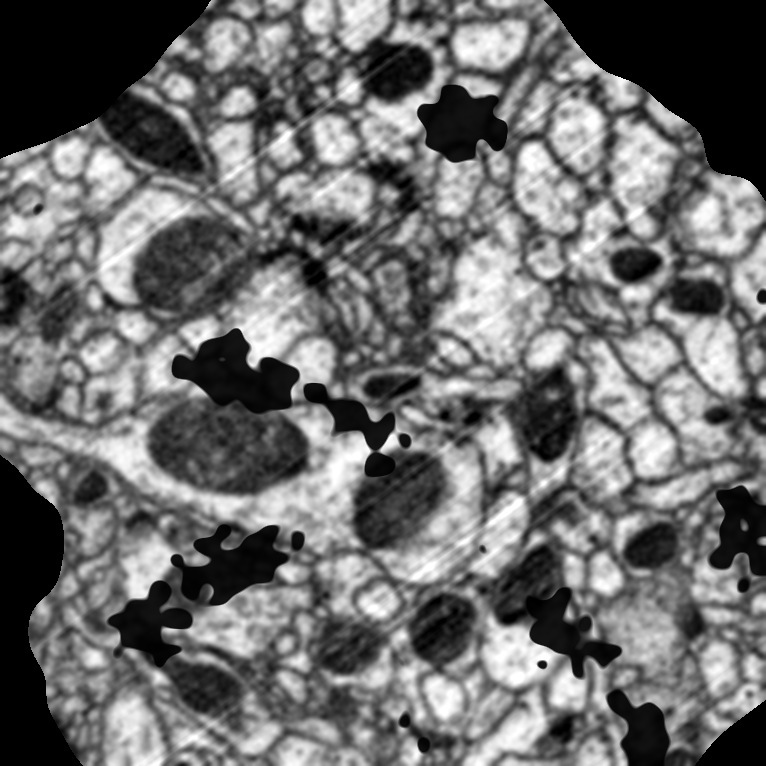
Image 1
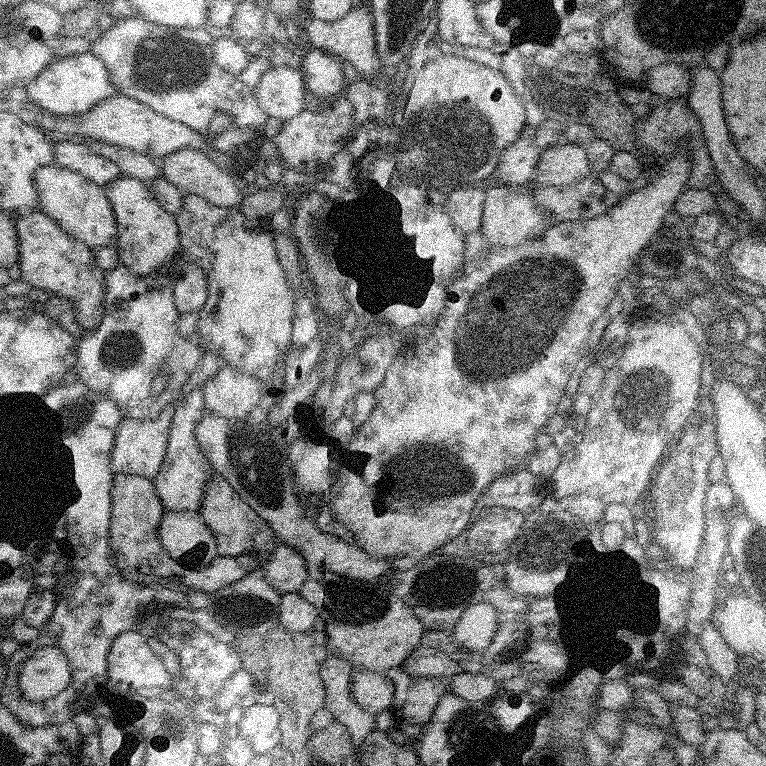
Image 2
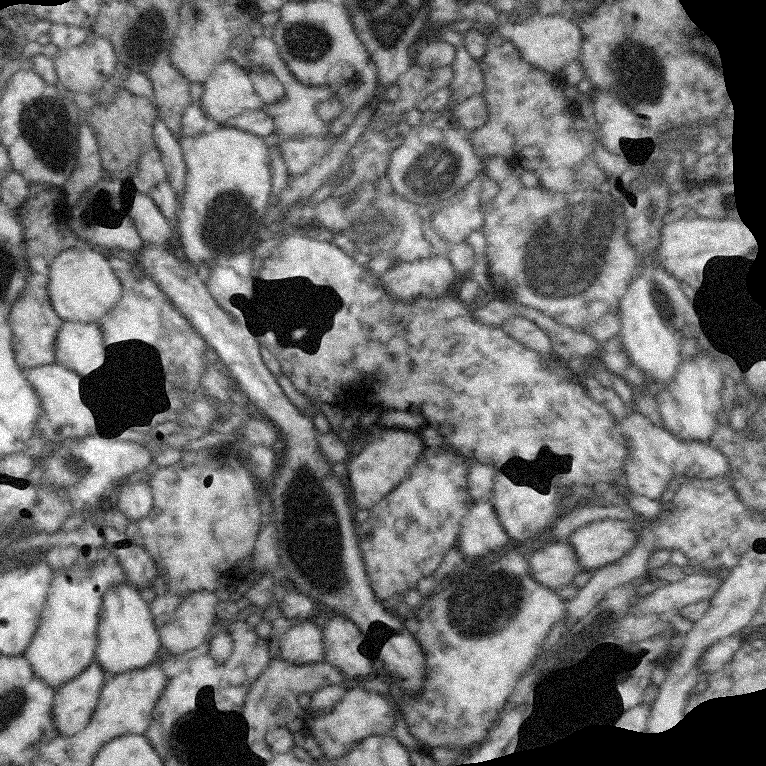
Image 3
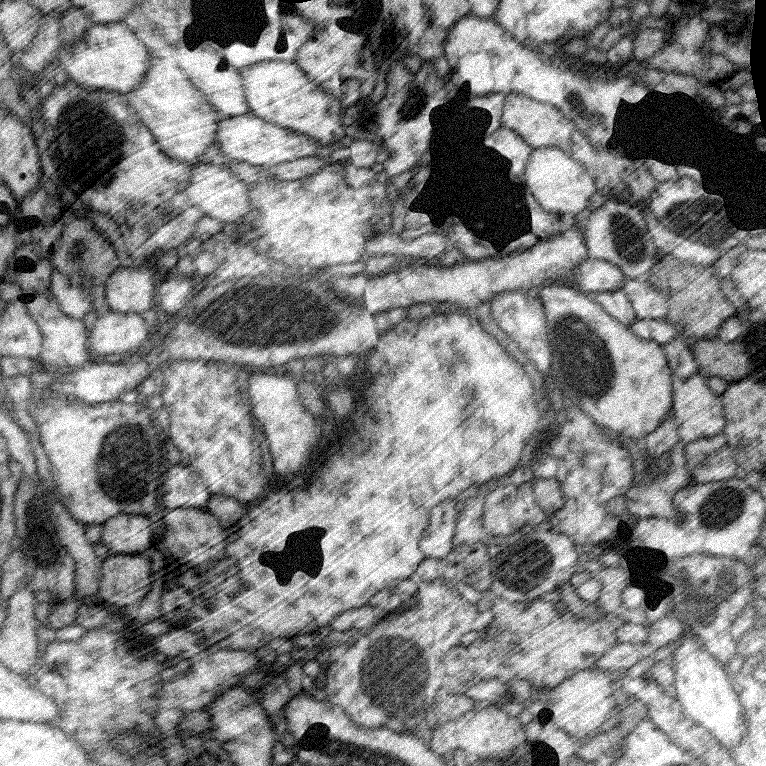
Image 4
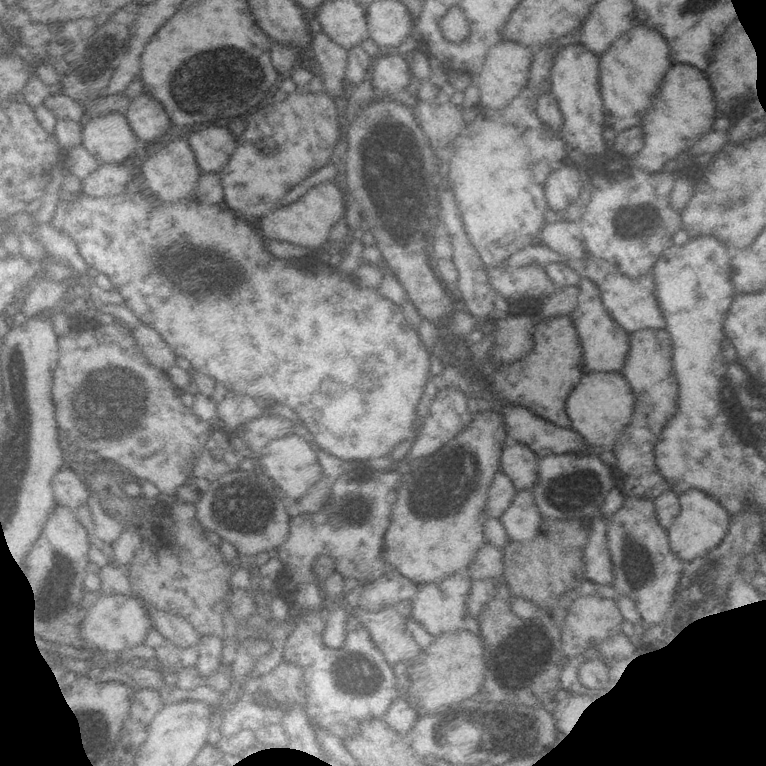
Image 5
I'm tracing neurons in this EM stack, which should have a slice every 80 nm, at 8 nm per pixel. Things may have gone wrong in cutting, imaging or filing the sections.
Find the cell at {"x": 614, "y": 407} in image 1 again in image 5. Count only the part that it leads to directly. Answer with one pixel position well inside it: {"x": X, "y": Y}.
{"x": 604, "y": 345}

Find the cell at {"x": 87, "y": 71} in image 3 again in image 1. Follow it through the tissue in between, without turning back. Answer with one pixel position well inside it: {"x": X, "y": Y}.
{"x": 717, "y": 660}

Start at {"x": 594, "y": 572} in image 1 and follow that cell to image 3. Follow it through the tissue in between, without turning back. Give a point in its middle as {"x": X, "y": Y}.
{"x": 152, "y": 171}

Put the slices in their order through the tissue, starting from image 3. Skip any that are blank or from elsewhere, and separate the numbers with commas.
3, 4, 5, 2, 1

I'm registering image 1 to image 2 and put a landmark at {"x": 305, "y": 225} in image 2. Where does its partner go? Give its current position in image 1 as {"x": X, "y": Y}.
{"x": 403, "y": 273}

